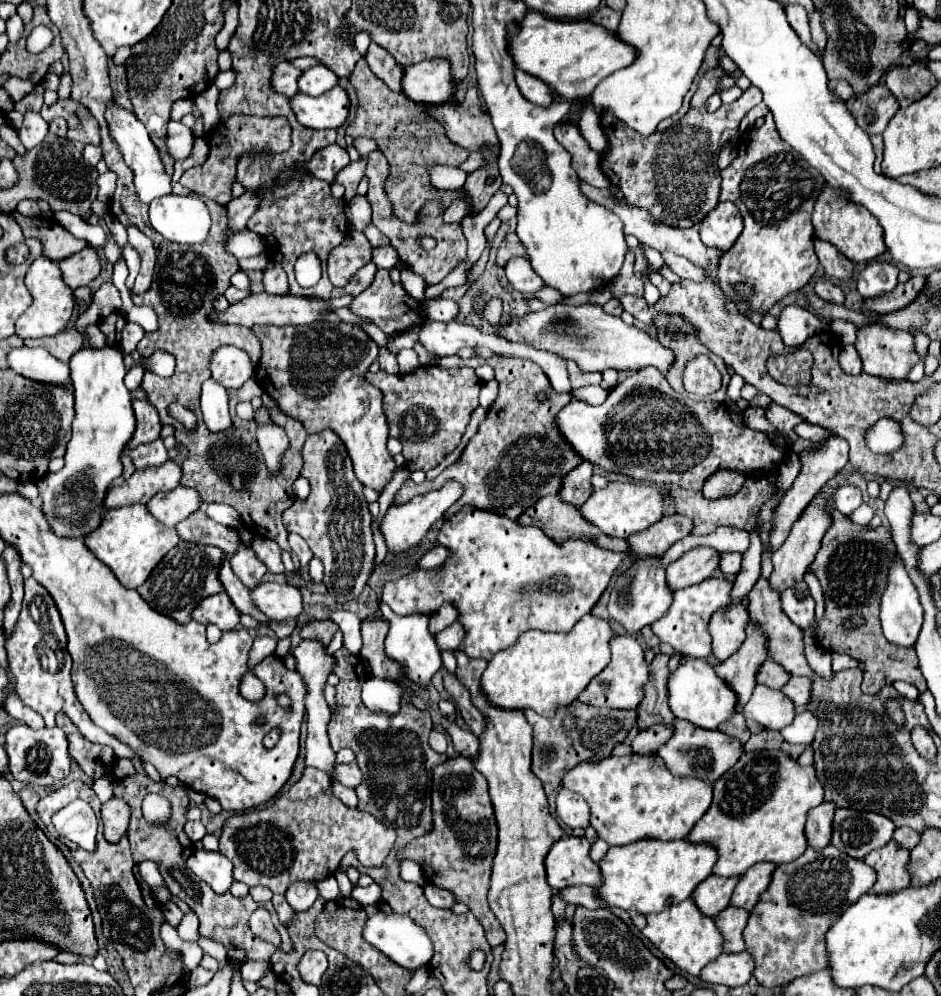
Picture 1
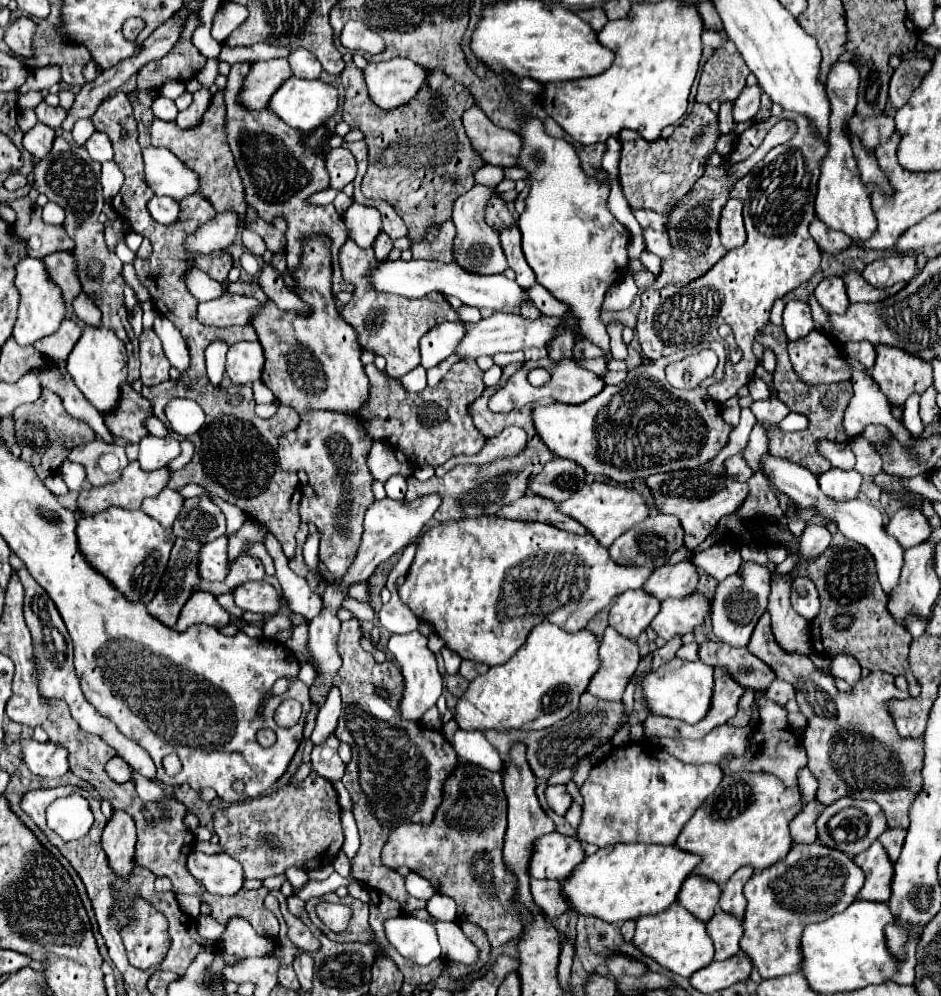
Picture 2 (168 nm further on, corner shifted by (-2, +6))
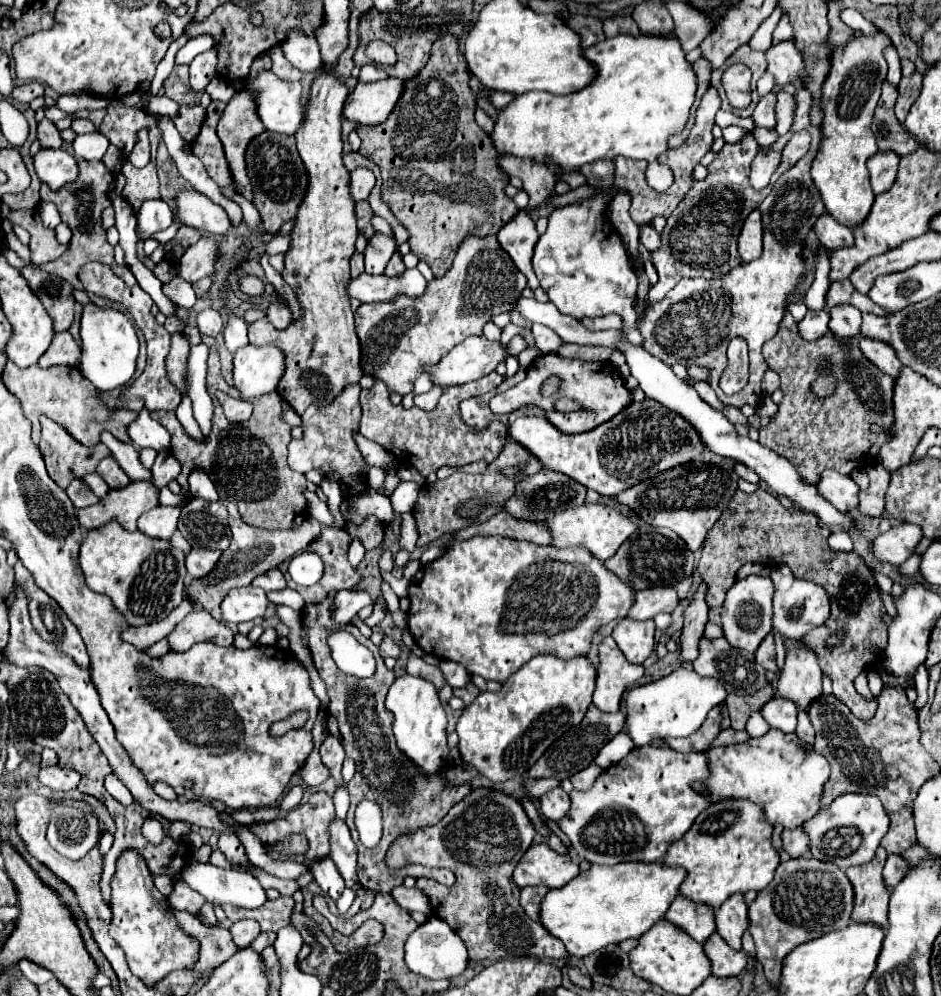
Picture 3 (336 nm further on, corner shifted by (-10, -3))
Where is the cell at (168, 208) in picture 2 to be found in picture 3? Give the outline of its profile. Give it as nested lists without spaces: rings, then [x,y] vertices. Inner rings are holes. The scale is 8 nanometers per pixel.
[[[148,199],[140,205],[136,219],[138,219],[138,231],[140,231],[140,241],[138,241],[140,245],[154,233],[164,231],[166,227],[172,225],[172,211],[168,203],[164,203],[162,199]]]

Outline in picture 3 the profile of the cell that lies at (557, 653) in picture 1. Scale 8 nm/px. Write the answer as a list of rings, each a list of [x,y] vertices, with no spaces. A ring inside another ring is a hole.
[[[534,657],[514,673],[498,693],[480,693],[458,719],[460,757],[492,783],[524,775],[544,751],[568,729],[576,727],[594,693],[596,669],[586,657],[558,661],[558,657]]]

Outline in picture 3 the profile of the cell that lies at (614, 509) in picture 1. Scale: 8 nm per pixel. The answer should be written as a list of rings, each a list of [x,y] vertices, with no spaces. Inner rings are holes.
[[[584,503],[578,509],[568,509],[568,511],[556,513],[546,523],[546,527],[548,527],[548,533],[552,535],[552,541],[550,541],[552,547],[584,545],[594,557],[598,557],[600,561],[606,561],[618,551],[618,547],[626,541],[626,537],[630,537],[630,533],[634,533],[636,523],[630,521],[628,517],[624,517],[614,507],[604,507],[600,503],[594,503],[594,505]]]

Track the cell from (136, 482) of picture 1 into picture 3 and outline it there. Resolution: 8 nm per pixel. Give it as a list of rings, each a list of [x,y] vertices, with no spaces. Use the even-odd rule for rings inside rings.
[[[132,481],[122,489],[108,491],[96,505],[76,513],[82,529],[98,529],[108,521],[118,521],[126,531],[136,531],[136,521],[142,513],[158,505],[158,489],[146,481]]]

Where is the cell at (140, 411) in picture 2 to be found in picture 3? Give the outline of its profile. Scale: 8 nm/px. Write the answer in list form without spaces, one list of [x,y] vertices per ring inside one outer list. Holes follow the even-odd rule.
[[[12,361],[6,363],[4,367],[4,385],[8,391],[20,401],[24,415],[32,421],[32,441],[40,441],[40,417],[46,415],[54,423],[62,425],[78,443],[84,447],[94,447],[100,443],[100,435],[104,431],[110,431],[118,441],[130,443],[130,437],[126,437],[126,427],[130,421],[134,421],[134,413],[128,409],[106,409],[96,395],[92,395],[94,385],[76,367],[48,367],[40,369],[38,365],[30,369],[18,369]]]

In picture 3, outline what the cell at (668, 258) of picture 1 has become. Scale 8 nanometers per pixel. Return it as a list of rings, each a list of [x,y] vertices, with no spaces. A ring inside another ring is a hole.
[[[652,223],[640,225],[640,241],[642,241],[642,245],[644,245],[648,251],[658,249],[658,245],[660,245],[660,235],[658,235],[658,231],[652,227]]]

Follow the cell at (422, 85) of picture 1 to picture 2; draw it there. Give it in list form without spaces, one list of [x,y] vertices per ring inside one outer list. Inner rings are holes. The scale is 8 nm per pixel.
[[[392,58],[364,68],[370,98],[386,110],[408,104],[426,84],[428,74],[428,68],[408,58]]]

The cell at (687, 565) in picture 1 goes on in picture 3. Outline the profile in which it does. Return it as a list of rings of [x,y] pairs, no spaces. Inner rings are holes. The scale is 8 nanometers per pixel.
[[[644,589],[634,593],[634,603],[628,611],[628,617],[634,621],[646,621],[658,613],[672,613],[678,605],[676,589]]]

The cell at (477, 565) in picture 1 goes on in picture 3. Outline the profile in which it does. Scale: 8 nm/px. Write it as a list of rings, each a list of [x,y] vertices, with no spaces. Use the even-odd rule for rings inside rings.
[[[496,535],[454,543],[440,559],[422,565],[410,581],[408,599],[408,629],[424,653],[456,661],[470,675],[504,683],[536,655],[554,655],[564,661],[586,655],[600,627],[626,617],[634,601],[634,589],[622,585],[602,561],[582,547],[550,549],[550,545],[530,545],[528,541]]]

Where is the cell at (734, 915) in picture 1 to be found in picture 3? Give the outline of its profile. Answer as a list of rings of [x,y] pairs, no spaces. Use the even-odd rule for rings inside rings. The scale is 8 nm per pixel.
[[[712,933],[704,943],[704,953],[712,963],[714,977],[736,977],[746,967],[748,959],[746,951],[730,949],[726,941],[722,941],[722,937],[718,937],[716,933]]]

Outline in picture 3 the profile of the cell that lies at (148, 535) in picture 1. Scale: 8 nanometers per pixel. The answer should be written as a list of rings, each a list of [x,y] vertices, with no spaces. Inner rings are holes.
[[[116,521],[88,531],[80,547],[80,567],[86,585],[96,593],[108,595],[114,607],[134,627],[160,621],[182,603],[186,577],[184,559],[186,555],[180,549],[174,549],[170,541],[152,539],[138,531],[126,533]]]

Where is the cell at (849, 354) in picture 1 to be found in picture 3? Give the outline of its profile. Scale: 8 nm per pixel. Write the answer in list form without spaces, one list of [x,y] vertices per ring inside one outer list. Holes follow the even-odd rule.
[[[860,337],[858,339],[858,347],[866,355],[866,359],[874,361],[874,365],[878,365],[878,369],[882,369],[886,375],[890,375],[890,377],[898,377],[900,375],[902,363],[900,363],[900,359],[898,359],[898,355],[896,355],[892,345],[884,343],[884,341]]]

